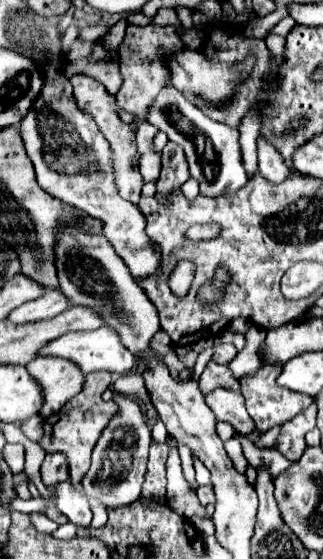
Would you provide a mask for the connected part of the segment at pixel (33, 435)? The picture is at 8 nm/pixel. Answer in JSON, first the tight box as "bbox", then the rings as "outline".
{"bbox":[21,414,43,442],"outline":[[[38,414],[24,420],[21,430],[31,441],[38,442],[43,436],[43,418]]]}

